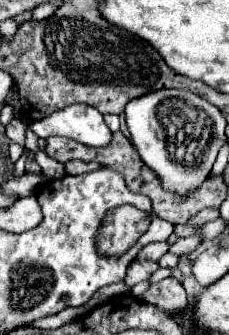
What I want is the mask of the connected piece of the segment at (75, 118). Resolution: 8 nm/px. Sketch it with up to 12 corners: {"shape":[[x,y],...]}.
{"shape":[[85,103],[31,123],[41,137],[89,147],[111,141],[103,115]]}

